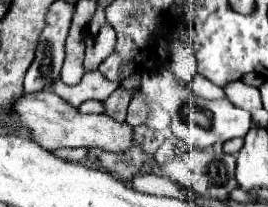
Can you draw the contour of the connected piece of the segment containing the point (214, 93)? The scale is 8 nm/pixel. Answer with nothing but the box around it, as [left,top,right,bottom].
[192,75,224,99]

